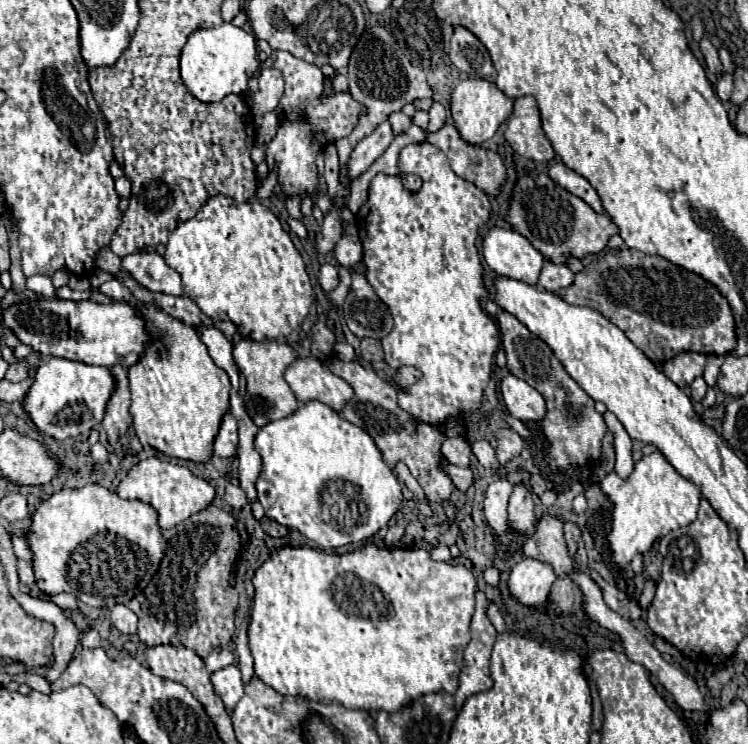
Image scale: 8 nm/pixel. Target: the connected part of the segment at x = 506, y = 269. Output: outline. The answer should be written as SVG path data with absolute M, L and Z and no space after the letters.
M492 228L482 240L486 264L498 276L510 276L526 284L536 284L544 264L542 254L518 232L508 228Z

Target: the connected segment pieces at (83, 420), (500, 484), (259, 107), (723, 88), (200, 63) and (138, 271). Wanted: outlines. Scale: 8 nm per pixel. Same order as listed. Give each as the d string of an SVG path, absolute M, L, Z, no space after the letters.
M50 358L36 370L34 382L24 396L24 410L42 434L54 440L76 438L102 422L104 406L112 390L114 378L108 368L88 366L64 358Z
M504 478L492 482L486 490L486 498L484 498L484 514L486 514L486 520L488 524L492 526L494 530L494 536L500 538L506 534L506 520L508 520L508 514L506 514L506 506L508 506L508 498L510 498L510 492L512 492L512 484Z
M266 66L266 68L262 68L258 82L260 82L260 86L258 86L258 92L254 96L254 100L256 100L254 114L262 116L278 106L278 102L284 94L284 78L276 68Z
M724 74L724 76L720 78L720 82L718 82L718 86L716 86L716 94L720 96L720 100L722 100L724 104L728 104L730 94L732 94L732 76L730 76L730 74Z
M234 24L218 28L200 28L188 36L180 56L180 74L188 92L200 102L220 102L228 94L244 94L248 80L258 72L260 60L256 38Z
M136 252L122 258L122 272L152 292L186 296L180 274L176 274L176 270L172 270L156 252Z

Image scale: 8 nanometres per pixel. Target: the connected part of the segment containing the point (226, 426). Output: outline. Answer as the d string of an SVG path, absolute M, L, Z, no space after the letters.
M228 412L220 424L220 430L214 438L214 454L222 458L230 458L236 454L238 448L238 428L236 428L236 418Z

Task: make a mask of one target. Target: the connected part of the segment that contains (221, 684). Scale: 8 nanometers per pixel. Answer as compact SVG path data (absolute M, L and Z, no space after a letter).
M232 664L232 666L226 666L218 672L212 672L210 676L210 682L214 686L214 692L222 698L226 710L234 710L236 702L244 696L244 684L242 684L242 678L240 678L240 670Z

